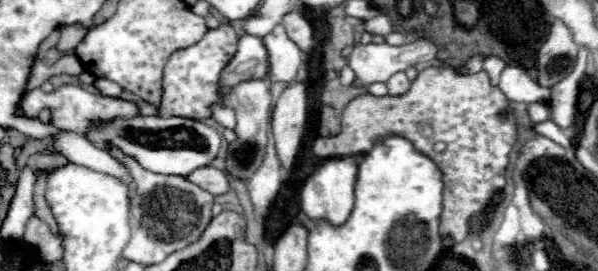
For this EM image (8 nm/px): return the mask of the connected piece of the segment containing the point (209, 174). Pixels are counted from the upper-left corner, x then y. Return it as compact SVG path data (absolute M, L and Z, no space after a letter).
M213 166L197 168L197 172L191 172L185 176L189 182L195 182L197 186L205 188L211 194L225 194L229 190L229 178L223 170L217 170Z

